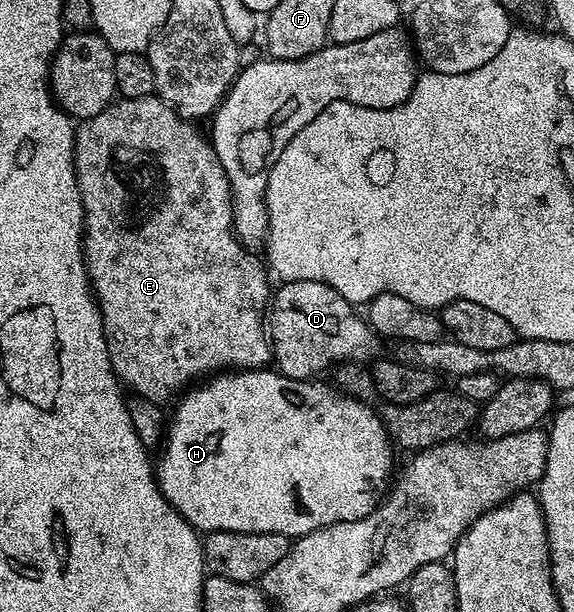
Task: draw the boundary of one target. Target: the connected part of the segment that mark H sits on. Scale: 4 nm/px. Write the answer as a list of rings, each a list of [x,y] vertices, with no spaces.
[[[276,369],[231,370],[218,373],[208,381],[186,390],[176,400],[177,408],[173,411],[173,420],[171,418],[168,420],[167,434],[159,451],[161,460],[156,460],[155,463],[155,474],[163,497],[191,524],[194,531],[198,533],[250,531],[300,537],[315,529],[323,529],[327,525],[335,525],[343,521],[359,521],[371,514],[378,503],[385,498],[395,475],[395,470],[393,471],[395,444],[389,437],[388,429],[385,428],[384,418],[378,412],[376,415],[369,408],[368,402],[354,399],[353,396],[342,393],[336,386],[328,387],[325,383],[317,382],[321,381],[292,379]]]

